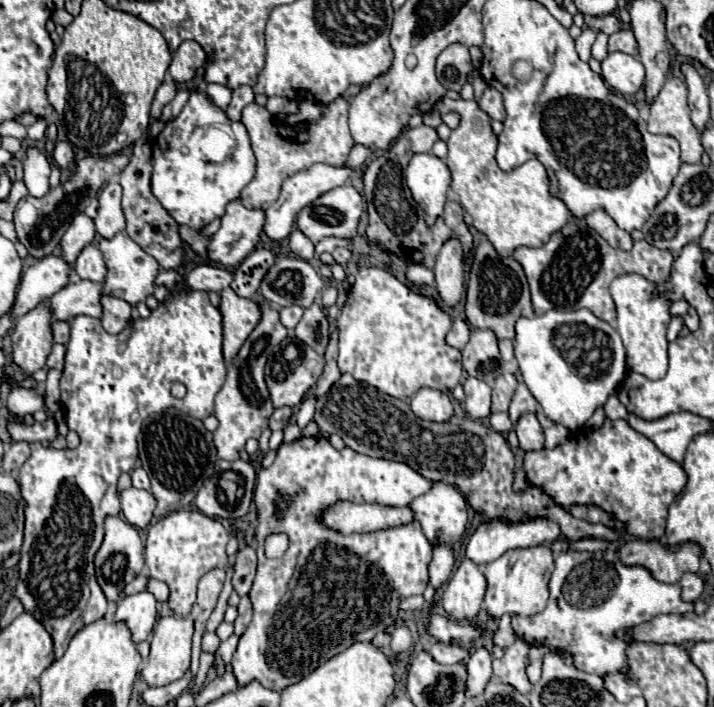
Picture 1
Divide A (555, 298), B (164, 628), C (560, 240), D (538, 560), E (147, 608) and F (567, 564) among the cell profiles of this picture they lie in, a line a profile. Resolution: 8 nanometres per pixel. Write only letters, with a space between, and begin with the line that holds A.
A C
B
D
E
F

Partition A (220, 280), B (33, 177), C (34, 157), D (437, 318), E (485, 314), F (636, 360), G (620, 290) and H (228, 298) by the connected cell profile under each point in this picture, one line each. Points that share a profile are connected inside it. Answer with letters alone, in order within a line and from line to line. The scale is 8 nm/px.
A
B C
D
E
F G
H

